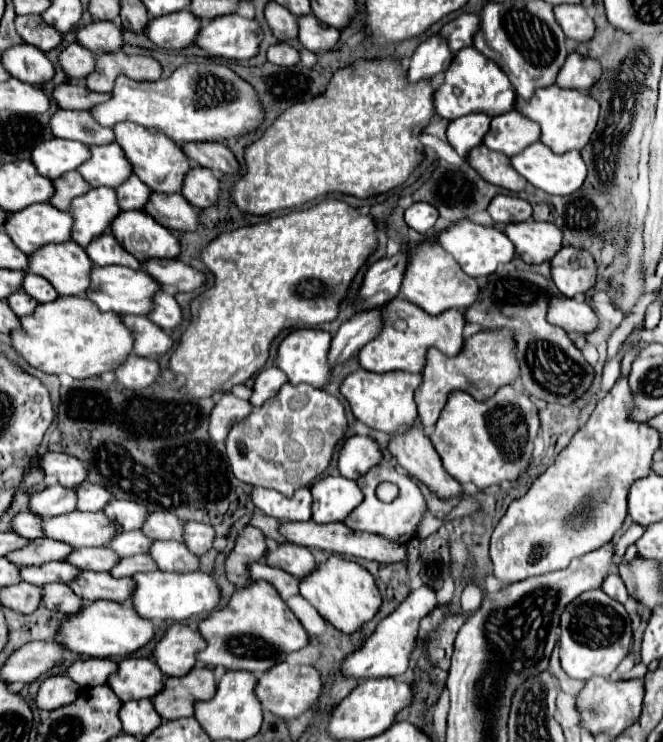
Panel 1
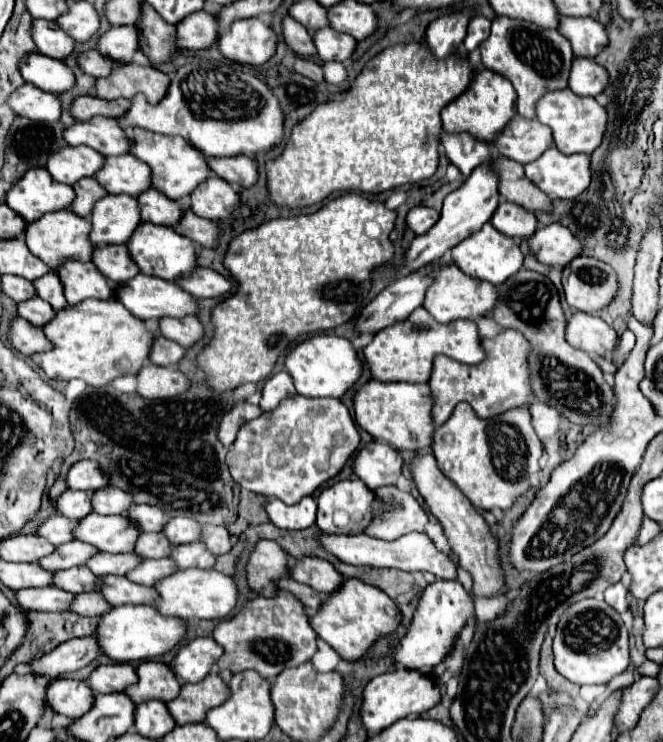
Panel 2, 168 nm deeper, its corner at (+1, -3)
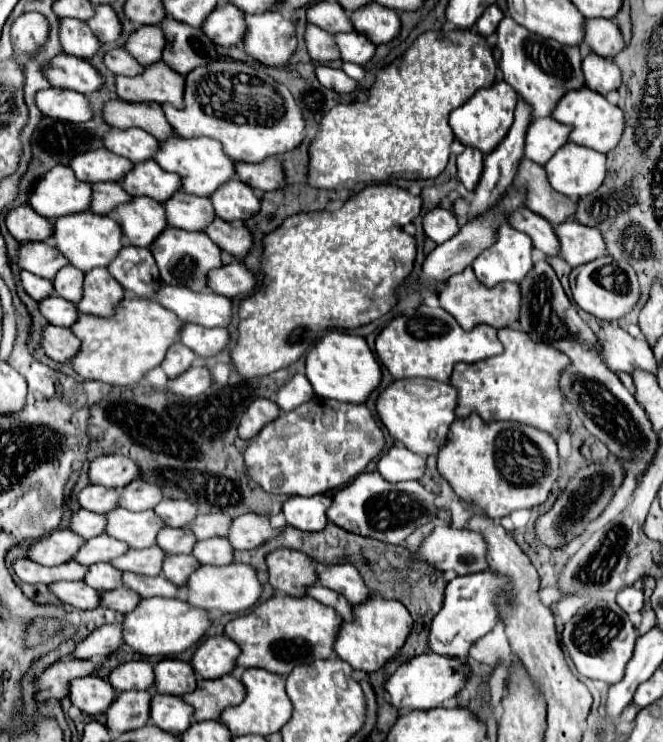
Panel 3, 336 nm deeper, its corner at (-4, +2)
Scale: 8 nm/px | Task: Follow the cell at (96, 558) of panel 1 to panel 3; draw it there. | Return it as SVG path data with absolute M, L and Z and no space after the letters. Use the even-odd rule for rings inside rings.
M152 545L140 551L128 549L124 555L112 559L110 563L120 571L132 571L138 575L158 575L162 559L164 559L164 551L158 545Z

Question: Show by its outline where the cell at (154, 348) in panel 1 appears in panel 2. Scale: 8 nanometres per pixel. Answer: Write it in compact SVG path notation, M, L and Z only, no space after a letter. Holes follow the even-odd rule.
M161 334L155 338L153 350L151 350L151 362L157 366L177 366L179 360L185 356L185 348L181 348L177 342L163 338Z

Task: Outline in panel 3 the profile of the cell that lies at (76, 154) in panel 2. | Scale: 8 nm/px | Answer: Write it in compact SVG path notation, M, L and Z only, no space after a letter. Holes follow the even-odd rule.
M94 149L76 155L70 161L70 169L74 171L78 181L98 183L98 181L120 181L132 163L120 155L114 155L108 149Z

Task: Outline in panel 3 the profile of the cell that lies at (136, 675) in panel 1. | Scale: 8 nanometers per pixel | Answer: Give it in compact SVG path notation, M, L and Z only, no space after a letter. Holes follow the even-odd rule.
M162 659L154 667L156 681L152 685L154 691L166 695L184 695L196 689L196 675L192 667L178 659Z

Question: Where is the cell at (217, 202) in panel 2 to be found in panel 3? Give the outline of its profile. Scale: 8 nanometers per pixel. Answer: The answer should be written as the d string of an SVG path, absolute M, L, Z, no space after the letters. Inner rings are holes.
M230 179L224 185L220 185L210 195L214 213L224 221L244 221L258 213L260 201L254 195L248 185L244 185L238 179Z

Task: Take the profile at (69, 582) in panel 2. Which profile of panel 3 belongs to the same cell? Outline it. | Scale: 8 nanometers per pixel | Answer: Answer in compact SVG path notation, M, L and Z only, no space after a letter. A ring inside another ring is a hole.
M96 563L88 567L84 583L96 591L116 589L116 587L122 587L122 573L114 569L110 563Z

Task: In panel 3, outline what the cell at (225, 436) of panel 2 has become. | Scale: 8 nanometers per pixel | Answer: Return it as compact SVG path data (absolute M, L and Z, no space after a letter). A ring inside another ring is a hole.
M256 399L252 405L242 413L240 425L238 425L238 437L240 439L252 439L268 421L276 419L280 413L280 407L270 399Z

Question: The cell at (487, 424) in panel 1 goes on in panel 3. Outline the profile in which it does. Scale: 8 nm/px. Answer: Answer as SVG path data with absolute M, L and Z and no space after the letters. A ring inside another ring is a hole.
M470 413L450 425L446 445L438 453L438 471L460 499L476 503L498 521L514 509L530 509L546 501L558 477L558 451L546 431L516 421L484 423Z

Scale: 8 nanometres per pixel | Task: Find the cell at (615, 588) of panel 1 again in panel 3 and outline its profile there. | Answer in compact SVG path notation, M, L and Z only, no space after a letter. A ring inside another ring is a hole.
M630 585L630 587L624 587L618 591L616 595L616 603L626 611L626 613L634 613L634 611L640 611L642 605L644 605L644 597L642 597L642 589Z

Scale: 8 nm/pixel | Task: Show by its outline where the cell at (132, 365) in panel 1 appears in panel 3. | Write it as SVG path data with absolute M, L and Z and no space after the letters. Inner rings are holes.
M192 365L188 371L180 373L174 379L168 379L166 389L170 393L182 395L182 397L196 397L204 393L212 385L210 371L204 365Z

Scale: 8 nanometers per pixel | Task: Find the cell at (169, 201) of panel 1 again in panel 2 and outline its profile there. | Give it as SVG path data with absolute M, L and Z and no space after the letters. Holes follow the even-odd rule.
M187 210L181 218L181 222L175 226L175 230L181 236L191 238L199 246L215 246L219 242L219 228L215 222L197 216L193 210Z

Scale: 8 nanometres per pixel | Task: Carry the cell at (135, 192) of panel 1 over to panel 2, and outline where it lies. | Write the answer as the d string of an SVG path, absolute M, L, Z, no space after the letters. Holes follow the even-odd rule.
M155 188L143 192L137 200L141 206L143 222L153 222L159 226L175 226L185 212L181 202L167 198L165 194L161 194Z

